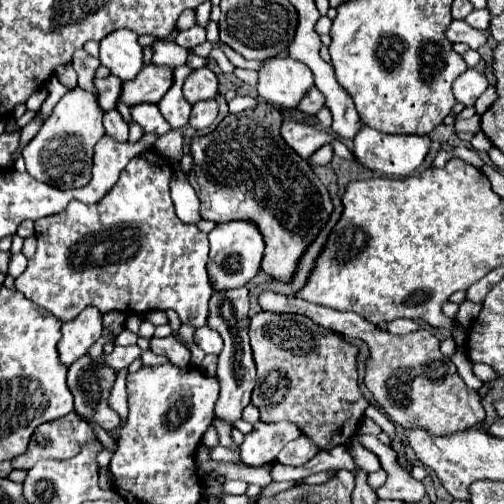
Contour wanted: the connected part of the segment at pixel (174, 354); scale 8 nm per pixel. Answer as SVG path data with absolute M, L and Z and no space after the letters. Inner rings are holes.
M167 336L167 338L151 338L151 350L155 354L161 354L161 356L167 356L171 364L175 366L189 366L189 350L173 336Z

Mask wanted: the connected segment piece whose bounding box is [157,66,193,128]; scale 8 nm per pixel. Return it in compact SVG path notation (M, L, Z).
M181 66L175 70L175 82L171 86L171 90L163 96L163 100L157 104L159 110L163 110L163 116L167 118L171 128L181 128L189 122L189 112L191 106L189 102L185 102L183 94L181 94L181 86L183 86L183 78L189 76L193 72L191 66Z

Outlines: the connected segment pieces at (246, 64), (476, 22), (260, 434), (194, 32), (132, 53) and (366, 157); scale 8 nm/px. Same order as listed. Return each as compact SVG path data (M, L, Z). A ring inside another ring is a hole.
M219 41L219 47L223 50L223 52L225 52L225 55L227 56L227 58L229 58L230 62L232 62L235 67L257 71L263 64L263 62L259 61L246 60L245 58L243 58L243 56L237 54L237 52L235 52L229 46L223 44L221 41Z
M483 8L483 10L473 10L465 22L477 30L487 30L489 28L489 22L491 22L491 16L489 16L489 10Z
M257 422L253 426L253 432L245 436L245 442L241 444L241 460L247 466L261 466L277 458L281 448L299 438L301 428L293 426L293 422Z
M193 26L193 28L189 28L189 30L183 30L183 32L177 34L175 42L177 42L179 46L187 48L187 50L189 50L189 48L195 48L195 46L199 46L199 44L205 42L205 28Z
M115 30L101 40L101 64L107 66L121 82L133 80L143 68L143 48L131 30Z
M361 128L353 142L353 156L363 168L369 168L373 172L385 176L409 176L421 166L423 158L427 156L429 144L429 136L391 136L373 128Z

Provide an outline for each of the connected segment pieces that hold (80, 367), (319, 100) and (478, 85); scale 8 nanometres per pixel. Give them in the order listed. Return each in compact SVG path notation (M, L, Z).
M83 356L67 372L67 386L75 396L75 410L105 430L121 424L119 414L107 404L113 382L115 370L103 364L103 356L97 360Z
M313 86L313 90L309 90L309 94L305 94L305 100L299 102L299 110L305 112L305 114L317 114L325 104L325 98L323 94Z
M475 68L465 70L453 84L453 92L457 102L463 102L465 106L473 106L475 100L487 90L489 82L485 78L485 74L477 72Z

